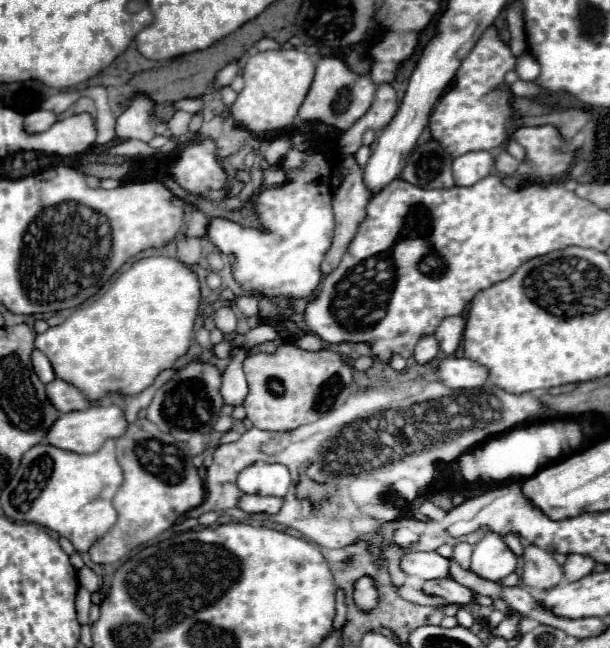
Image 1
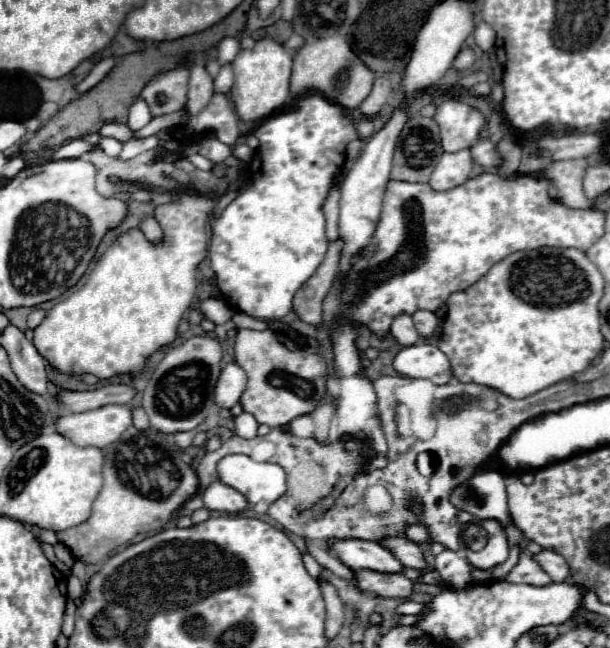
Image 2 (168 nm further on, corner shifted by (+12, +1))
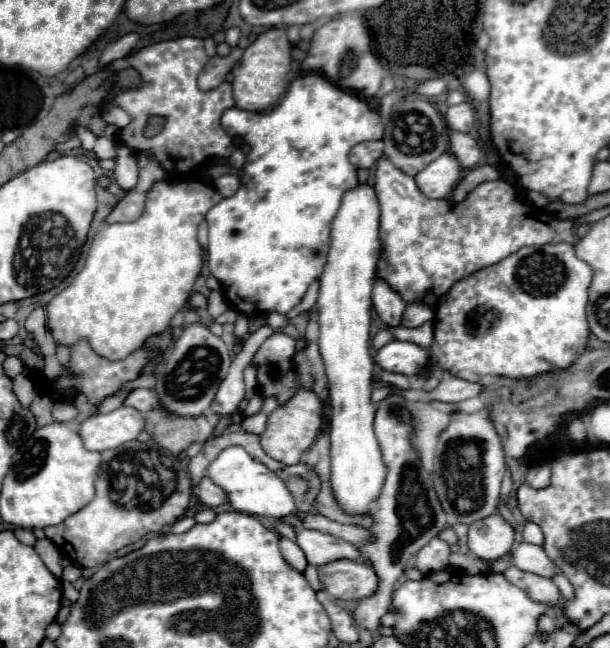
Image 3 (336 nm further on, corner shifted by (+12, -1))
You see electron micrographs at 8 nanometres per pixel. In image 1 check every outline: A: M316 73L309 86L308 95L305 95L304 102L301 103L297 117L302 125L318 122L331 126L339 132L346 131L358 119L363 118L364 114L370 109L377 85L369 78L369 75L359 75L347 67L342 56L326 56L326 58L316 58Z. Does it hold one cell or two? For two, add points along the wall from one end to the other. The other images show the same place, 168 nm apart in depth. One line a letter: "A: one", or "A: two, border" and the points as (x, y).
A: one

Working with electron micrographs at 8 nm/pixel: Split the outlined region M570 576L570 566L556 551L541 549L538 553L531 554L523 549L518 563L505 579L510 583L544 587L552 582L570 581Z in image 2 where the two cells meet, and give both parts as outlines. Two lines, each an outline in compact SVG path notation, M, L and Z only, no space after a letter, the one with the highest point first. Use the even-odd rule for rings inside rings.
M523 549L518 563L513 567L506 578L510 583L535 585L544 587L552 583L552 578L546 574L544 569L534 561L532 554Z
M541 549L538 553L532 554L532 557L552 578L553 583L570 581L570 566L556 551Z

